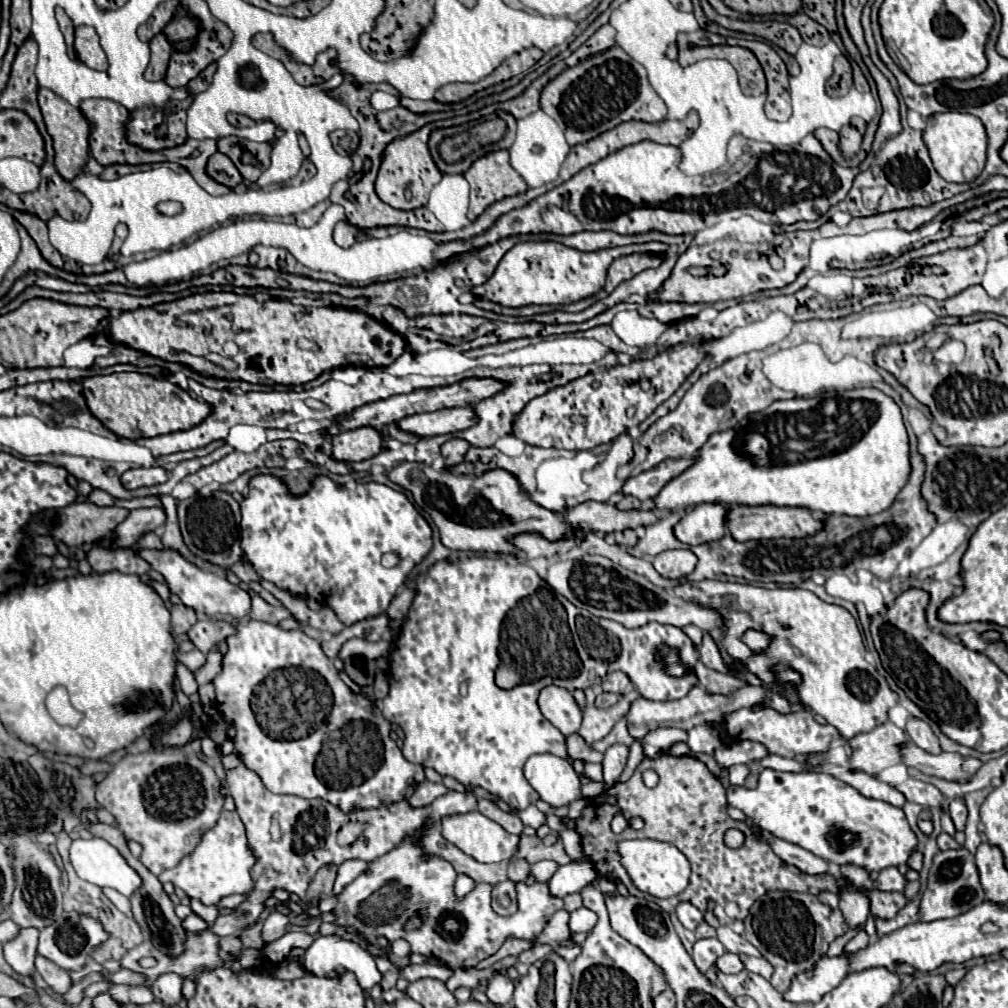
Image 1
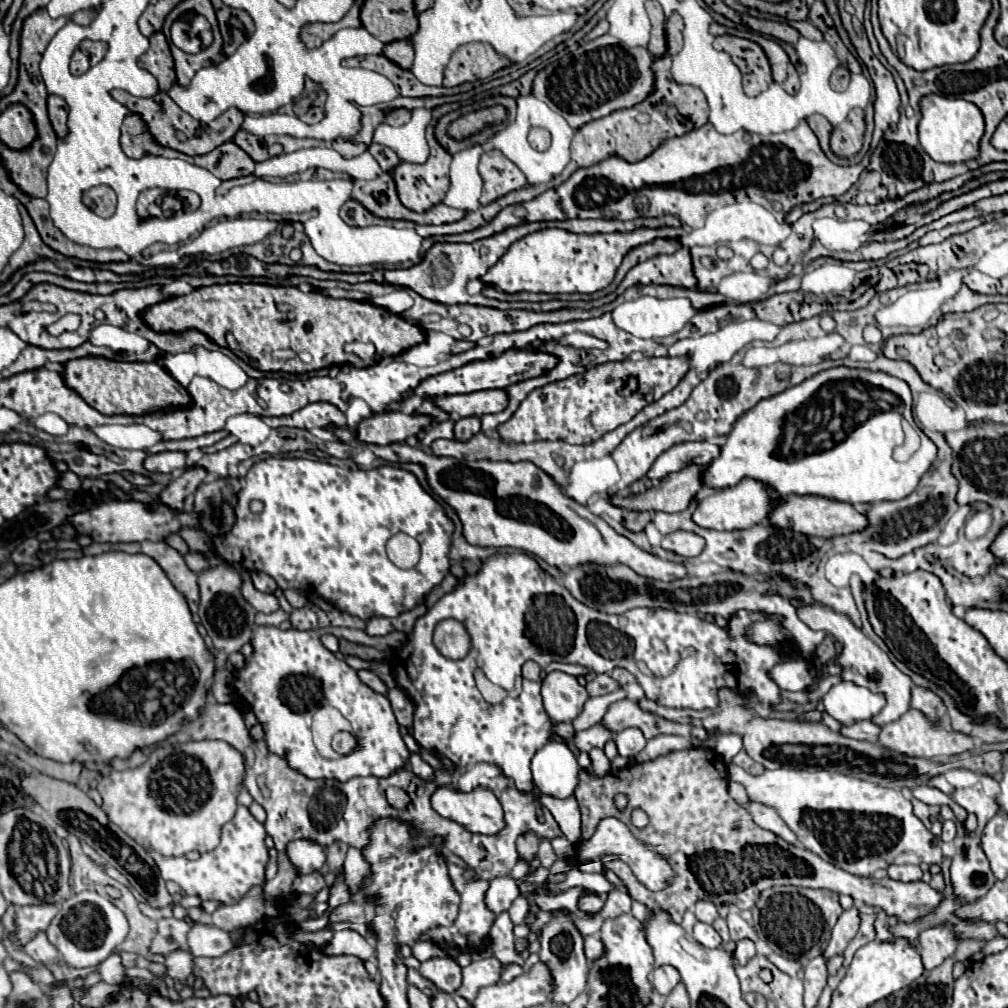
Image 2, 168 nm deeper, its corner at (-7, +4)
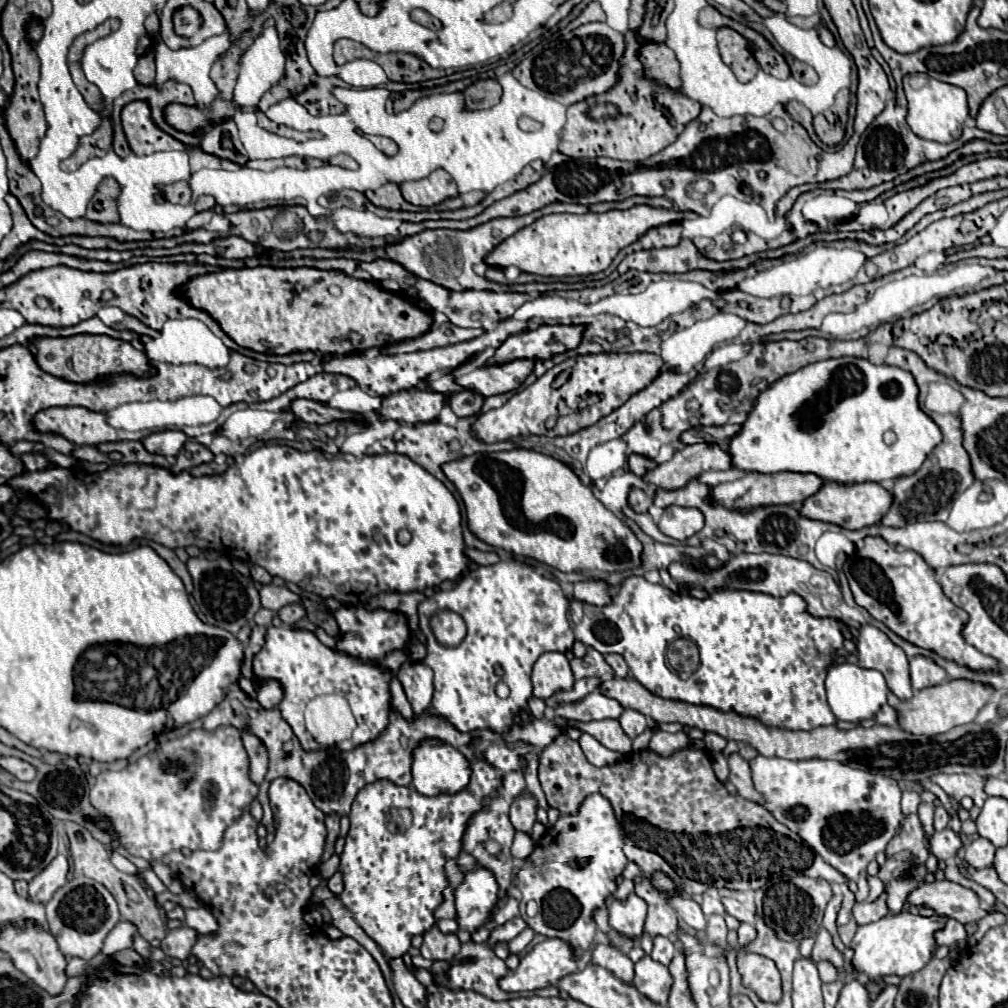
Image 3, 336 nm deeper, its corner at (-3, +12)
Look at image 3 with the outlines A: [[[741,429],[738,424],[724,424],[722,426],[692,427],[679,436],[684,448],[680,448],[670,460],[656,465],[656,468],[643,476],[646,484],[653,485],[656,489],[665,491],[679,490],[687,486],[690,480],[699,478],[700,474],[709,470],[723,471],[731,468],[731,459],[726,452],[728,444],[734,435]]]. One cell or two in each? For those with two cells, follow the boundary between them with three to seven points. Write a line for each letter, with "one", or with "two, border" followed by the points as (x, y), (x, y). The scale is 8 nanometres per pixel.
A: two, border (684, 446), (705, 442), (719, 444), (724, 449)

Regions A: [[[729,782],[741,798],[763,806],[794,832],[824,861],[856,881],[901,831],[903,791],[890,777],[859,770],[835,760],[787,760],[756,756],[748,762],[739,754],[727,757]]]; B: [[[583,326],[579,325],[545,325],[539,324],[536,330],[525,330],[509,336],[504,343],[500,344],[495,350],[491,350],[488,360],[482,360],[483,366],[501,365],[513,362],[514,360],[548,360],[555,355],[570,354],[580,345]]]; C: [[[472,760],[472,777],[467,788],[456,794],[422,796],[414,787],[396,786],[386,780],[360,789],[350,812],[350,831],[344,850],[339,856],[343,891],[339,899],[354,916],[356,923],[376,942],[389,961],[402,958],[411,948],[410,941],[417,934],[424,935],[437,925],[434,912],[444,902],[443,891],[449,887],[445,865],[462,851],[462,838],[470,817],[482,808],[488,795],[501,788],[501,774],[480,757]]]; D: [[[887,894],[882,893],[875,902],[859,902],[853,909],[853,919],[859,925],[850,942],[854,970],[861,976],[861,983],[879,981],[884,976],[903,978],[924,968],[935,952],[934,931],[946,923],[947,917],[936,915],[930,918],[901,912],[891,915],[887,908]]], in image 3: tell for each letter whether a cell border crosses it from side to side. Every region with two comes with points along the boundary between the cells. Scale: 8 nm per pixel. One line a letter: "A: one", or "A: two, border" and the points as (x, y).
A: two, border (749, 762), (751, 780), (755, 789), (763, 797), (765, 806)
B: one
C: one
D: two, border (889, 913), (870, 923), (859, 925)

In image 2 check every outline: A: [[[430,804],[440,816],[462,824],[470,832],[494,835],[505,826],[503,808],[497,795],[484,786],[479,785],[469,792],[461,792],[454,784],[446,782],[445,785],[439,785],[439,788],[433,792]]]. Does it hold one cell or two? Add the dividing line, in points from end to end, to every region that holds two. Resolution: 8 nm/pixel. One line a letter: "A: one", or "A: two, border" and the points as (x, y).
A: one

